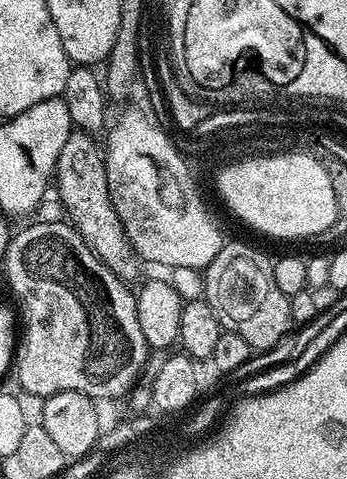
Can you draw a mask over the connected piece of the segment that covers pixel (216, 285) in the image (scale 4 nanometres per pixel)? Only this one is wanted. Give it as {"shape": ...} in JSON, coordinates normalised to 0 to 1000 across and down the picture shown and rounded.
{"shape":[[[677,501],[646,507],[640,522],[585,568],[585,624],[614,639],[631,676],[657,693],[695,697],[729,731],[781,727],[841,691],[839,620],[810,614],[787,582],[787,543],[746,518]]]}

